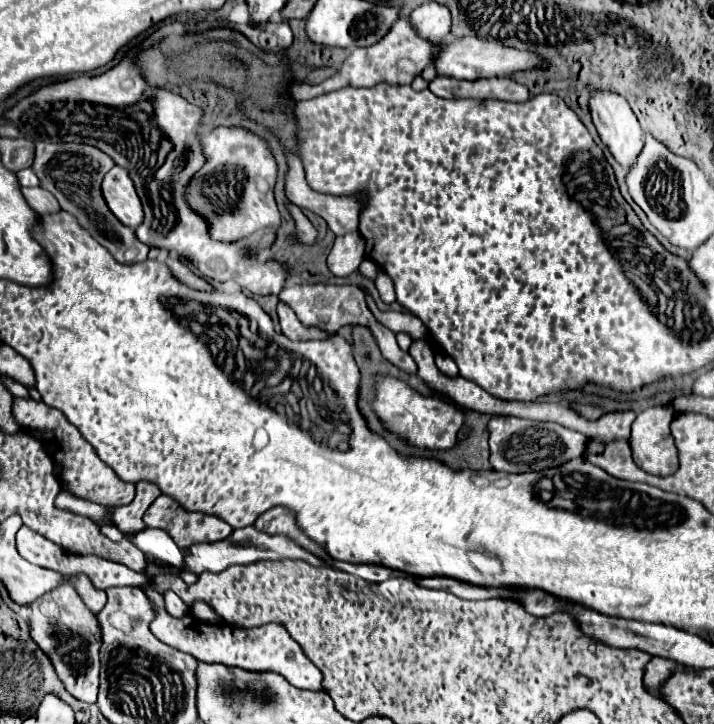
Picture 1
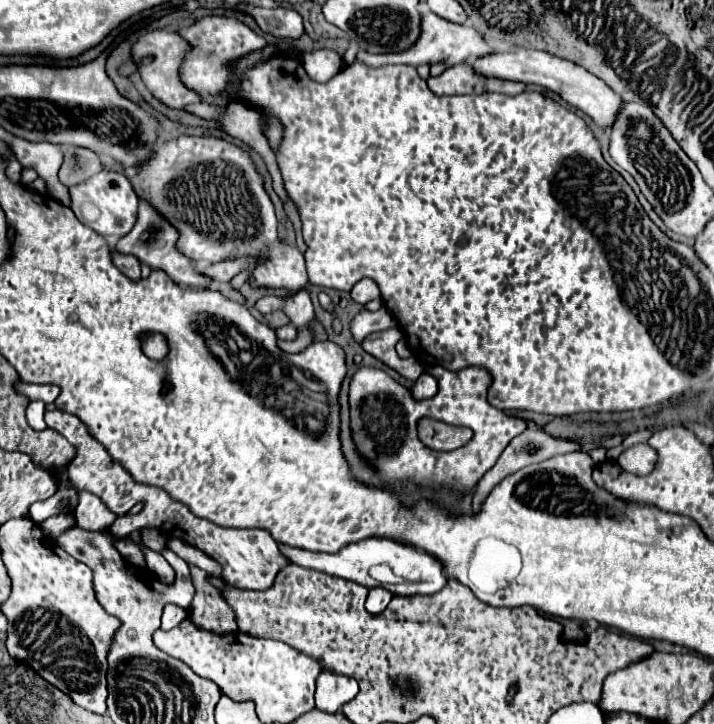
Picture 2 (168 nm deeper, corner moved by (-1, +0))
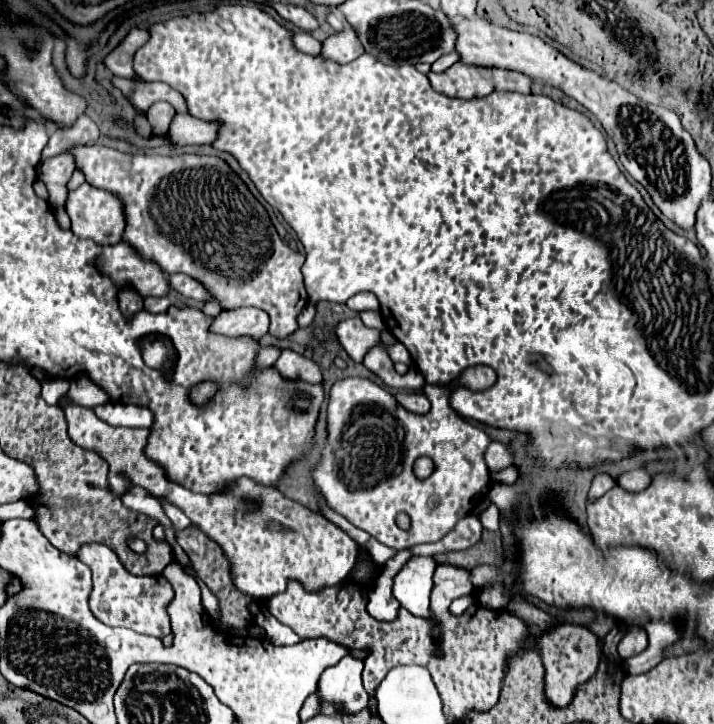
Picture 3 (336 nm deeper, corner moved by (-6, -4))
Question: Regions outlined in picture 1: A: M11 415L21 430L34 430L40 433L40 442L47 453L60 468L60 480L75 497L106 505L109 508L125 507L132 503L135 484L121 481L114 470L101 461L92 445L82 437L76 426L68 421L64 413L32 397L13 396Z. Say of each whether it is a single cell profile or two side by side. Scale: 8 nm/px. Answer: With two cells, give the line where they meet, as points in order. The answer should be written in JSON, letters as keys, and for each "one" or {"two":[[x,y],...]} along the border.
{"A":"one"}

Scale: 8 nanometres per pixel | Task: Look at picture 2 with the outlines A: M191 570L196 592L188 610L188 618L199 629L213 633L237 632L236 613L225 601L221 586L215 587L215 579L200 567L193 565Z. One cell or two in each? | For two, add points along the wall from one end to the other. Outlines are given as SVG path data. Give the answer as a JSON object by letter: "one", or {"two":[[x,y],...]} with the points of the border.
{"A":"one"}

